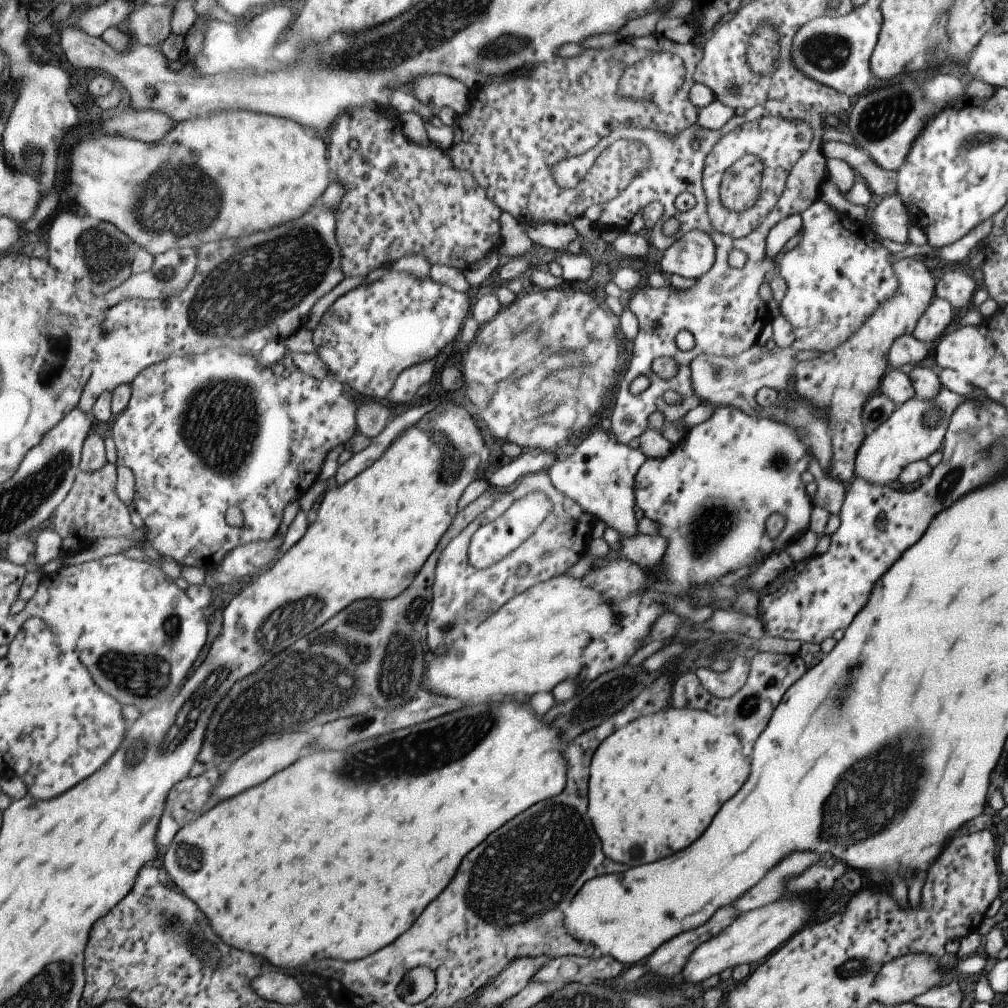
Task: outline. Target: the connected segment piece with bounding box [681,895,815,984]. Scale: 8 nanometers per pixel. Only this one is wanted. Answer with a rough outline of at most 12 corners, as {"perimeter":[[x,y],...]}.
{"perimeter":[[783,895],[701,943],[683,979],[755,964],[809,920],[813,898]]}

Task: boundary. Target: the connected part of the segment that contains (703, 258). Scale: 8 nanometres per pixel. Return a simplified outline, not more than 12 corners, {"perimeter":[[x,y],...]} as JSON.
{"perimeter":[[693,229],[665,249],[668,279],[696,279],[711,268],[711,237]]}

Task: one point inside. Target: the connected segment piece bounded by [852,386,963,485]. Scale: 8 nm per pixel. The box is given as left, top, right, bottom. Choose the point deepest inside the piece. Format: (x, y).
(915, 429)

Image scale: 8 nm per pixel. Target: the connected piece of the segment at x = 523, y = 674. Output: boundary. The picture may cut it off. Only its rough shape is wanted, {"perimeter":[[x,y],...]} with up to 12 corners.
{"perimeter":[[555,575],[445,656],[424,690],[532,699],[585,674],[603,592]]}

